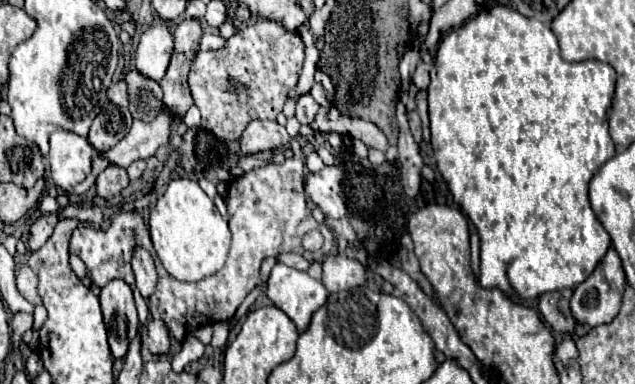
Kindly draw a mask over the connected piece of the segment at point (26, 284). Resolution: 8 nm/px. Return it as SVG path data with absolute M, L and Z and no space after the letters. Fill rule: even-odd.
M22 266L16 274L16 284L18 284L18 292L30 302L30 304L40 304L40 298L36 294L36 274L32 272L30 266Z

